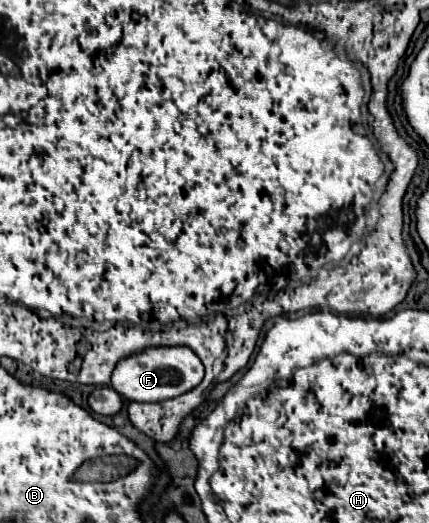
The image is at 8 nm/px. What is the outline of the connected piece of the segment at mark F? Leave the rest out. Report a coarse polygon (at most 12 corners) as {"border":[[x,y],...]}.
{"border":[[188,347],[122,359],[112,387],[156,403],[192,391],[204,365]]}

